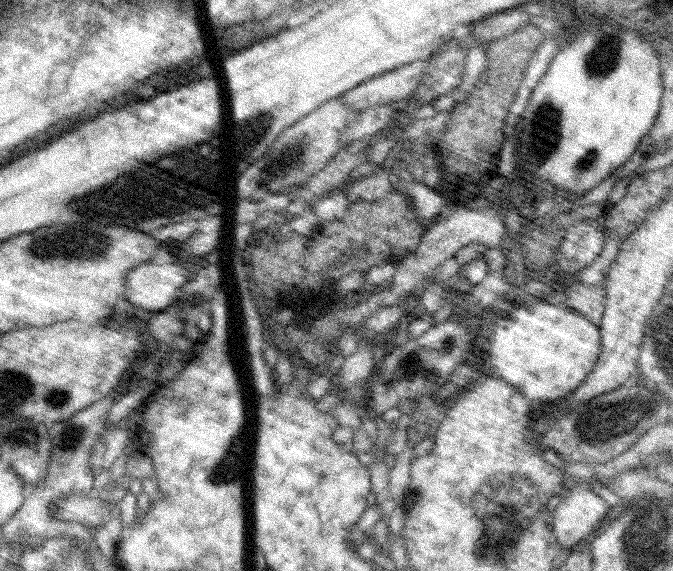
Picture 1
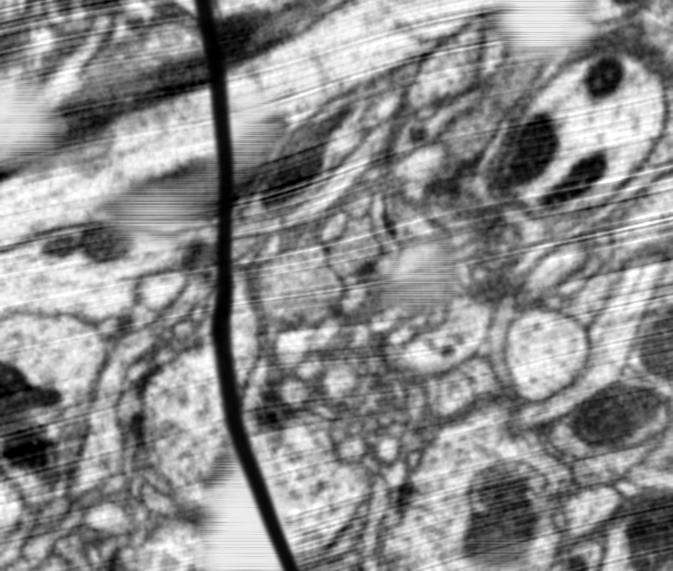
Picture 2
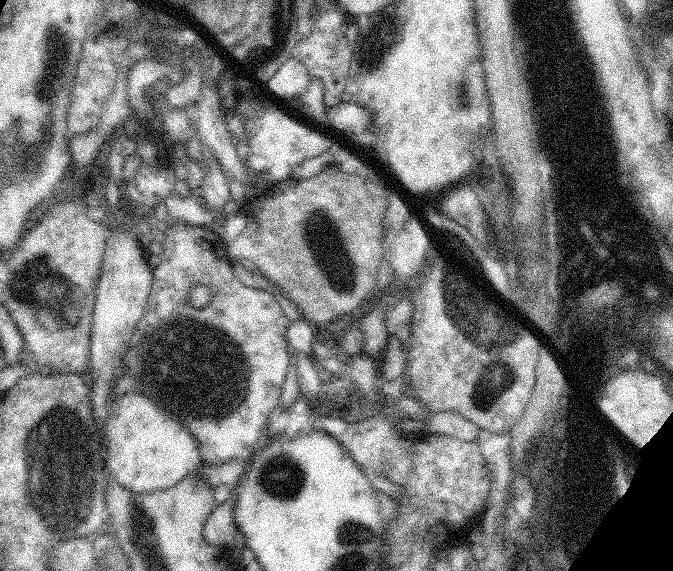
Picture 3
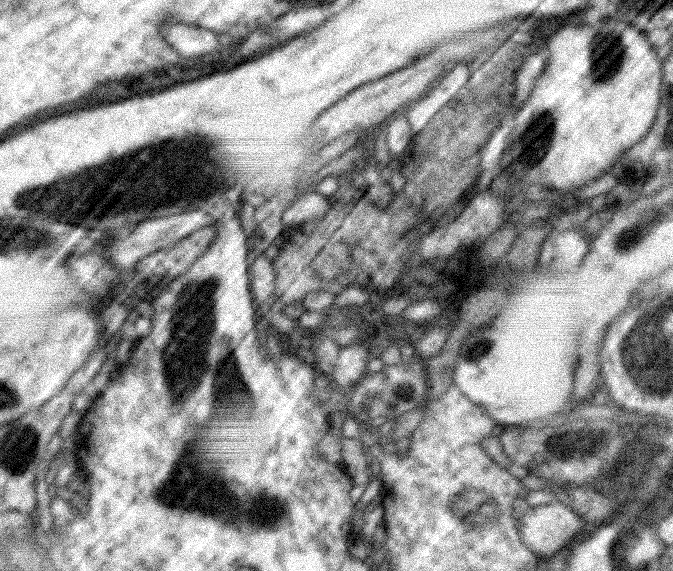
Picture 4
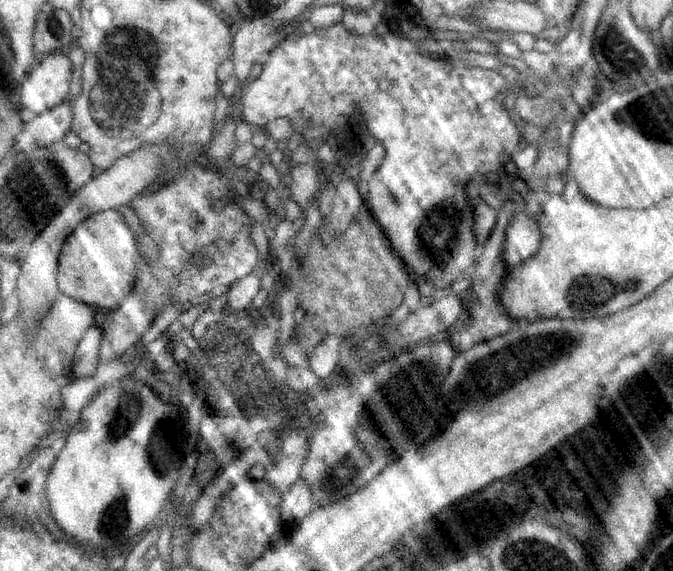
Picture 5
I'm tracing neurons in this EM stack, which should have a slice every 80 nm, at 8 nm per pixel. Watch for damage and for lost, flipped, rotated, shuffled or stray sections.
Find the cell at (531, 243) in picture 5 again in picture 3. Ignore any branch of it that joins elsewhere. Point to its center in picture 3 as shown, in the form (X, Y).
(353, 118)

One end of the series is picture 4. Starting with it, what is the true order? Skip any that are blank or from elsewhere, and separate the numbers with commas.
4, 1, 2, 5, 3

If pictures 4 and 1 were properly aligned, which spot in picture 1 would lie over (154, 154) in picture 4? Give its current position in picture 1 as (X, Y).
(200, 149)

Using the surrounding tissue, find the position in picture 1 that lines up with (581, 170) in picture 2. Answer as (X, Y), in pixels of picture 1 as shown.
(576, 164)

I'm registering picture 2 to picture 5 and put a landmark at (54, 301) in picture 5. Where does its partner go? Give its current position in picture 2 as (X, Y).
(600, 323)

